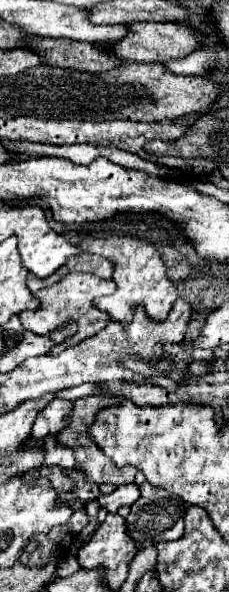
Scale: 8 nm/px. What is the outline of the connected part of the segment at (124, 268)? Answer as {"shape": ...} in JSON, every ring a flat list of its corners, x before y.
{"shape":[[112,234,106,238,88,236,86,240,80,242,80,248,84,252,100,254,100,256,108,258,110,262,114,262,114,266,116,266,112,280,118,284,118,290,112,296,96,298,96,302,94,302,96,308,106,310,112,316,112,320,116,320,116,322,130,322,134,308,138,304,144,304,146,312,154,320,164,320,168,316,168,312,172,310,172,306,178,298,178,290,176,290,176,284,166,276,166,264,162,260,162,254,158,252,156,244,150,238,122,236,122,234]]}

